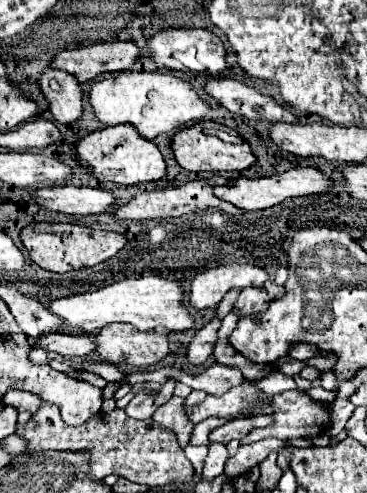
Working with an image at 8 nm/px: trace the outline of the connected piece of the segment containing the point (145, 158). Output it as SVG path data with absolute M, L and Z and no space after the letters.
M116 125L94 131L78 141L74 141L74 157L80 167L92 169L98 181L112 181L118 185L136 185L146 181L162 179L166 173L166 163L160 149L152 143L142 139L132 125Z

